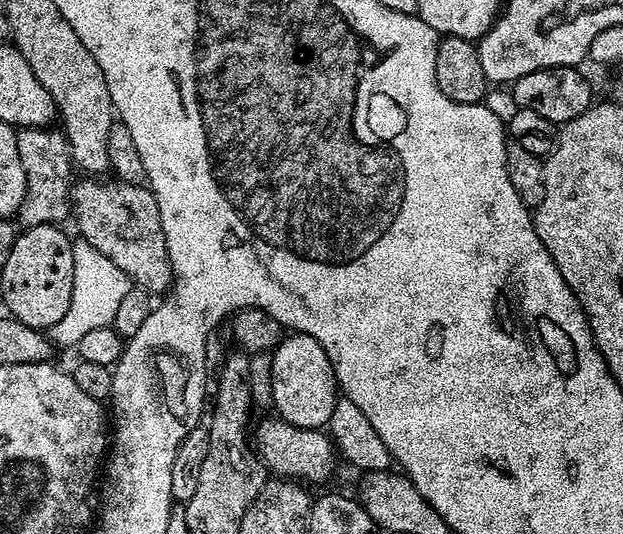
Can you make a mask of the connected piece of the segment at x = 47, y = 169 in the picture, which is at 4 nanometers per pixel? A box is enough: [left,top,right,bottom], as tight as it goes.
[17,126,75,228]

